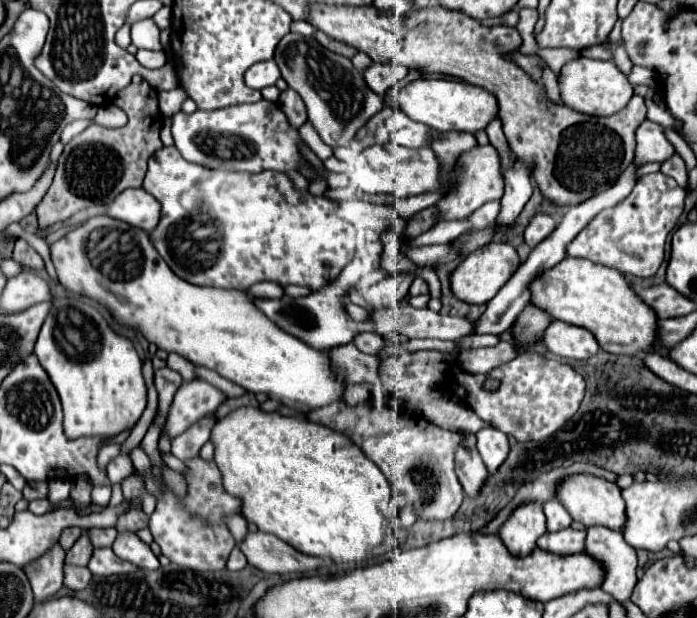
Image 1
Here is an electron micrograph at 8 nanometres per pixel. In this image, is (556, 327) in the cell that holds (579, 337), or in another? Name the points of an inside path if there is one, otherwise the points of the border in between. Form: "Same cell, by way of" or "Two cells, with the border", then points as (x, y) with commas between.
Same cell, by way of (566, 336)

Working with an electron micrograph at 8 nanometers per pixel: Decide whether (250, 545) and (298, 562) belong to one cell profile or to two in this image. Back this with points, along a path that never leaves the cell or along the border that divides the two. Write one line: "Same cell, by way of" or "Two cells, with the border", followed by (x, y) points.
Same cell, by way of (274, 562)

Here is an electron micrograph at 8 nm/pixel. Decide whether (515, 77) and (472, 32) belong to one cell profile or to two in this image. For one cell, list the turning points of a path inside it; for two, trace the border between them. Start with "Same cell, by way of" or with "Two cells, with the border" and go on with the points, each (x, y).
Same cell, by way of (488, 55)

